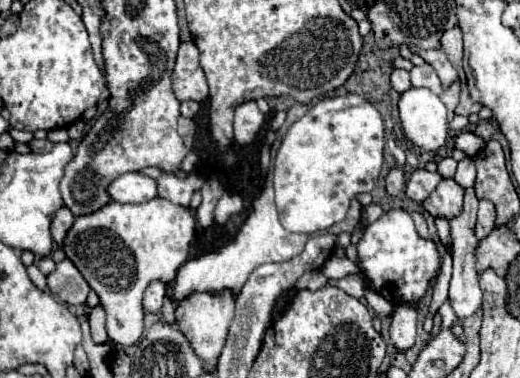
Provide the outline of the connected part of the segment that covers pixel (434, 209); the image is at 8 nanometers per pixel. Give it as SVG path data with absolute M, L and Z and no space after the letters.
M445 178L435 188L435 192L431 192L431 196L423 202L423 206L433 216L453 218L461 212L463 190L461 190L461 186L457 186L457 182L453 178Z

